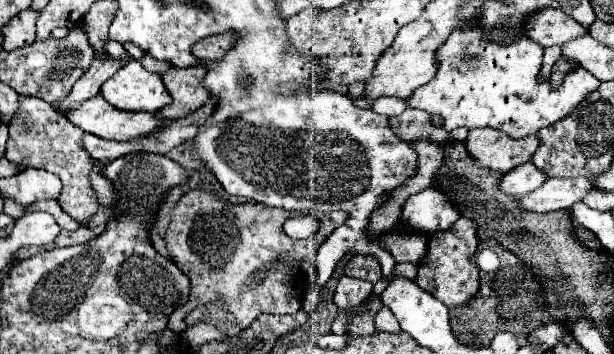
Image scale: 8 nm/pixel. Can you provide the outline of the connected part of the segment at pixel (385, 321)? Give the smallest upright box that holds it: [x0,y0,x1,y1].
[377,306,401,332]

